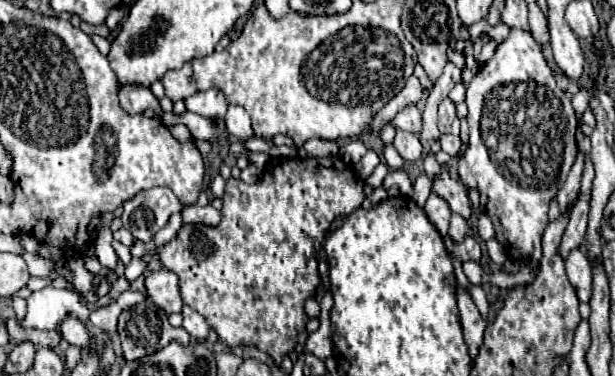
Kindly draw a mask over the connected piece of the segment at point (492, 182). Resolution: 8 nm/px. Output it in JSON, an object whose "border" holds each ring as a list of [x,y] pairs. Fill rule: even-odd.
{"border":[[[511,28],[509,36],[497,46],[495,56],[487,60],[469,82],[465,102],[469,106],[467,122],[471,136],[469,148],[459,160],[461,182],[467,188],[477,188],[489,196],[485,212],[489,214],[495,236],[505,248],[507,256],[537,266],[541,260],[541,236],[549,224],[549,202],[565,182],[567,172],[571,170],[577,156],[577,118],[575,110],[571,108],[571,100],[565,98],[563,90],[557,86],[555,76],[531,34],[527,30]]]}

